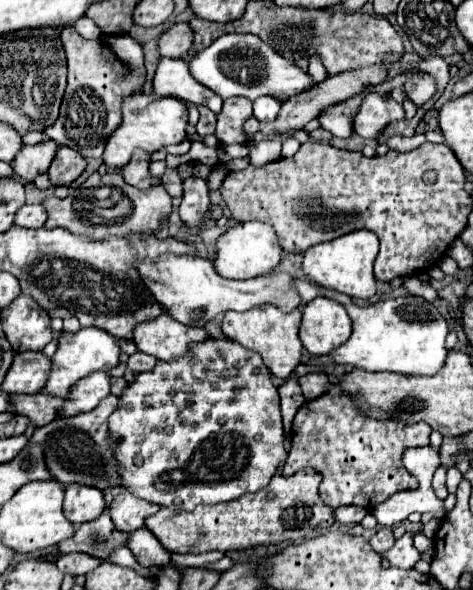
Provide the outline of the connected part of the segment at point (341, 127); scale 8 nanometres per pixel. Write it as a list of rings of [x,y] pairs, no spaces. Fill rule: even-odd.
[[[363,90],[361,94],[355,94],[353,98],[341,102],[341,104],[333,104],[333,106],[325,108],[325,112],[321,112],[321,116],[317,118],[321,122],[321,128],[329,130],[333,136],[347,138],[353,132],[353,118],[361,106],[361,100],[367,94],[369,94],[369,90]]]

